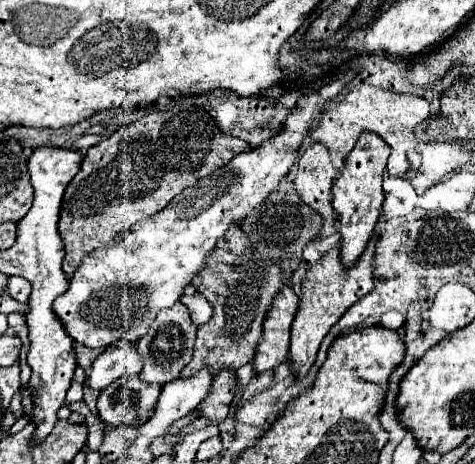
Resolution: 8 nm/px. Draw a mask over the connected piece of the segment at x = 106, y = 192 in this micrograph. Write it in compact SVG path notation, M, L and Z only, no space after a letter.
M175 106L169 112L153 112L133 124L121 126L107 140L87 150L87 154L81 160L81 170L73 176L73 180L69 182L63 194L63 204L57 224L59 236L65 244L63 272L67 276L73 276L83 256L105 246L107 242L117 238L119 232L129 230L137 220L161 212L187 186L193 186L199 178L225 166L239 152L249 152L249 150L251 148L245 140L223 134L203 108Z

